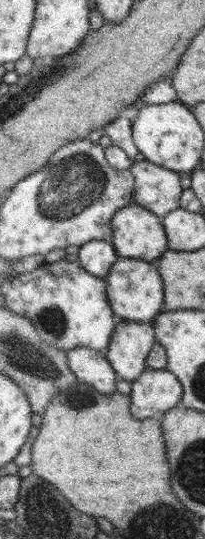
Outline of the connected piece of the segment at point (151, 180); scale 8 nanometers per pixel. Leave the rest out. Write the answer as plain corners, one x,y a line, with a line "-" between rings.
140,159
132,163
129,171
135,178
132,201
138,206
149,210
156,216
163,217
167,212
177,209
180,204
182,186
180,185
180,176
173,170
168,170
163,166
156,166
146,159

